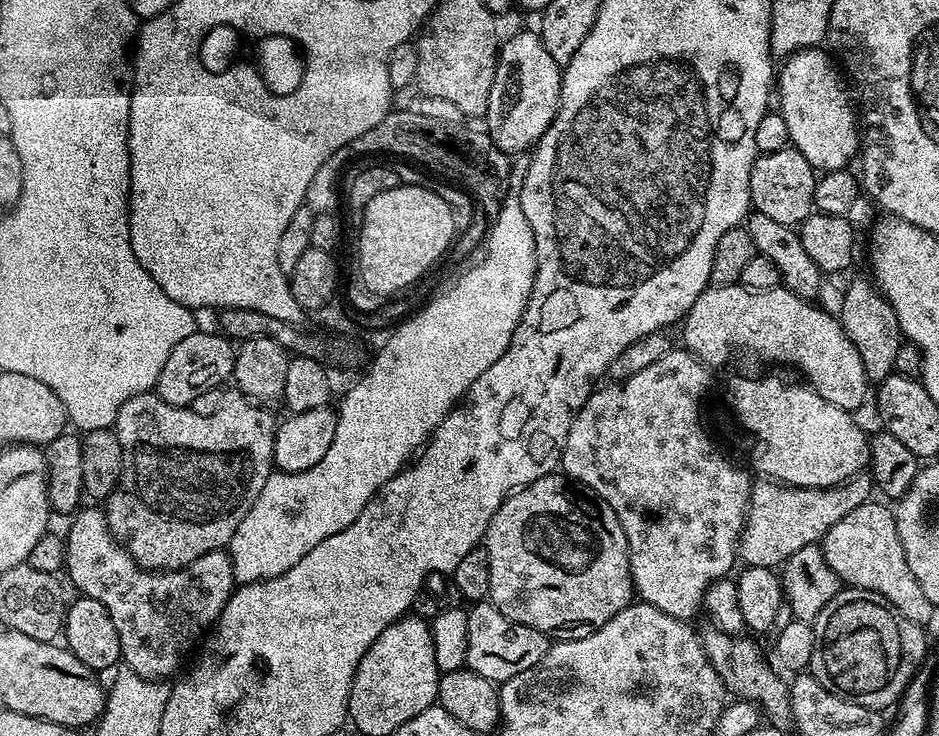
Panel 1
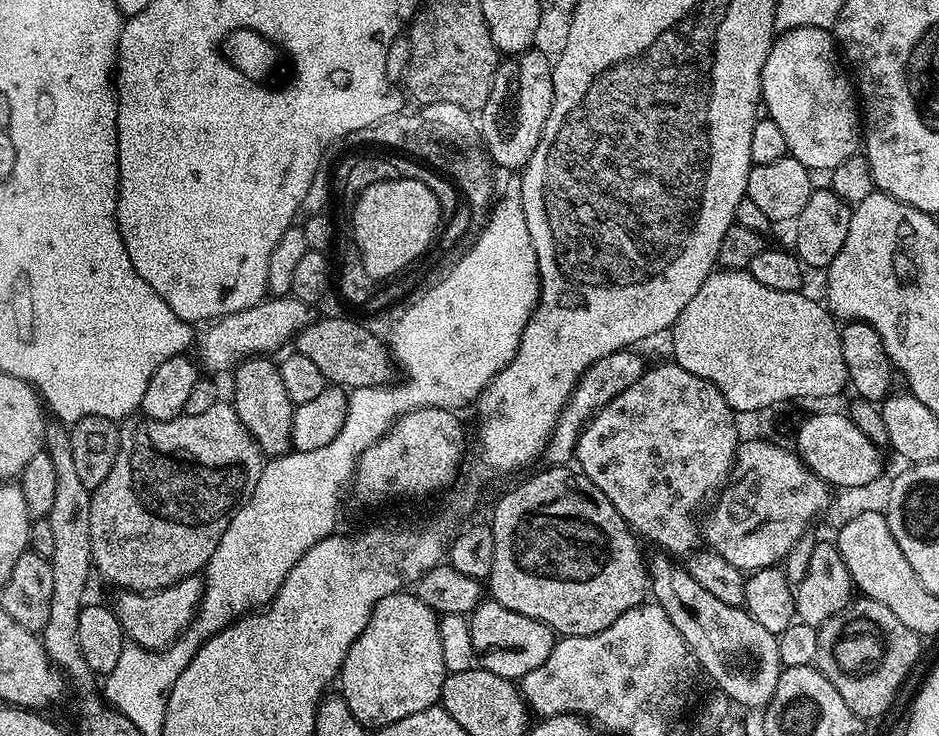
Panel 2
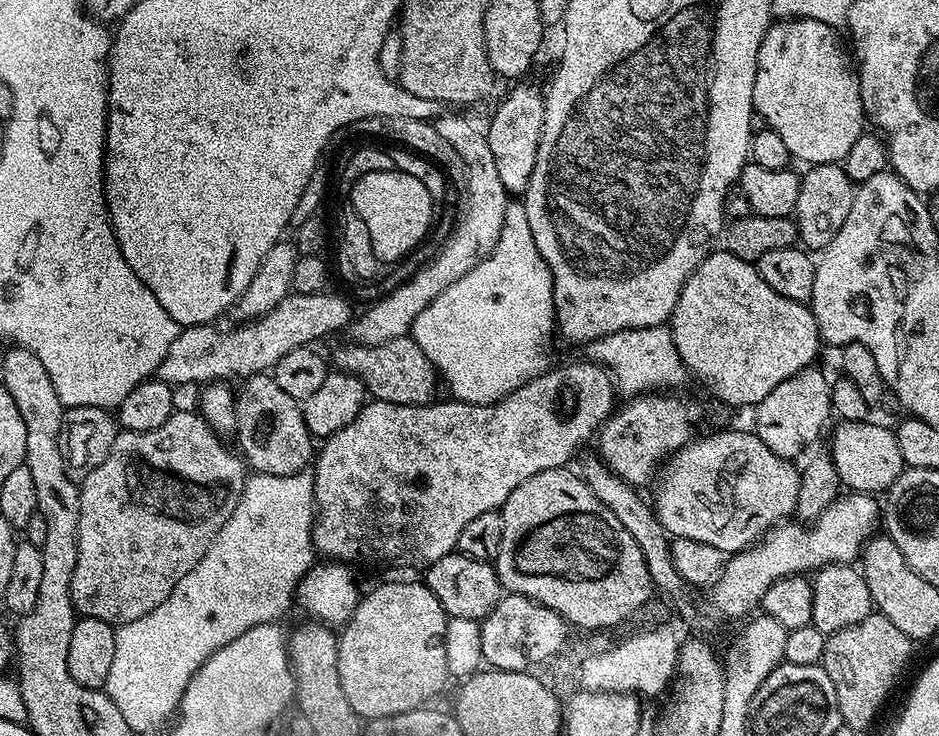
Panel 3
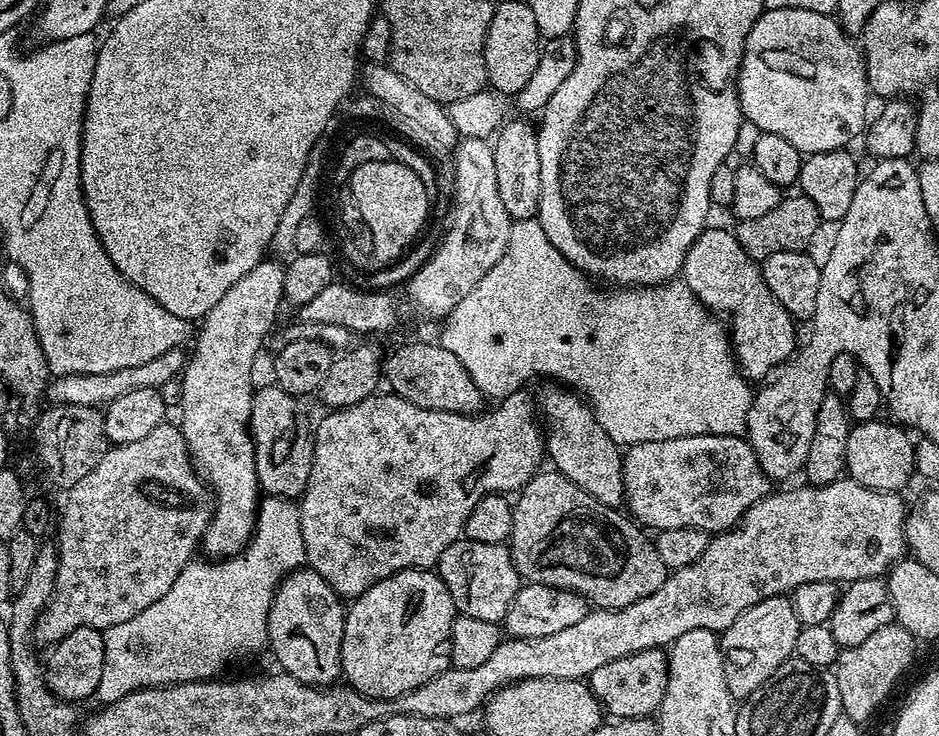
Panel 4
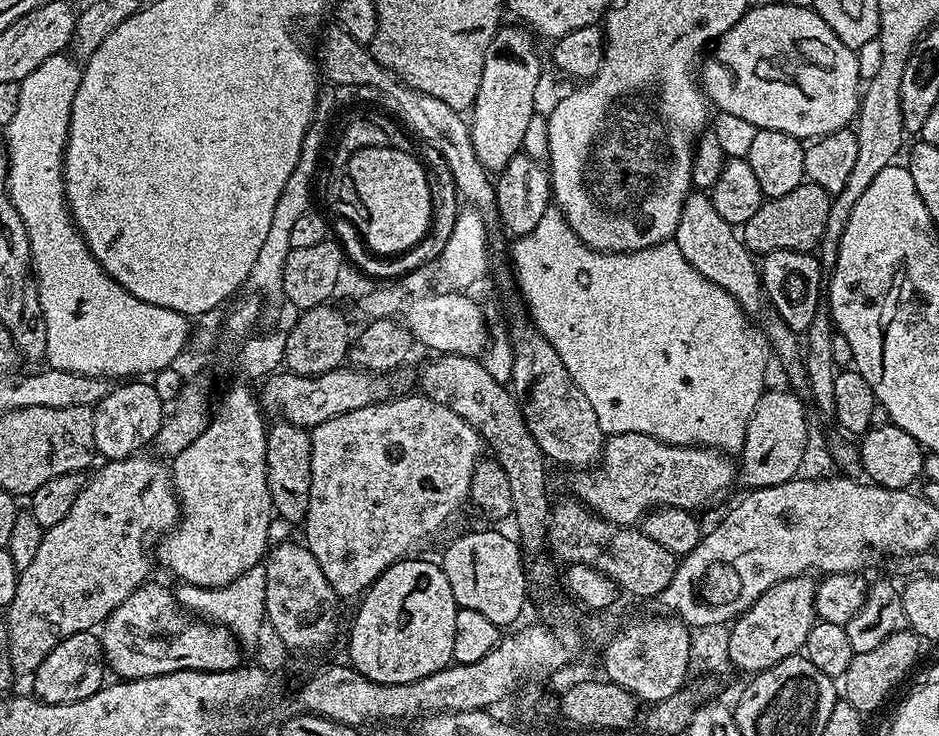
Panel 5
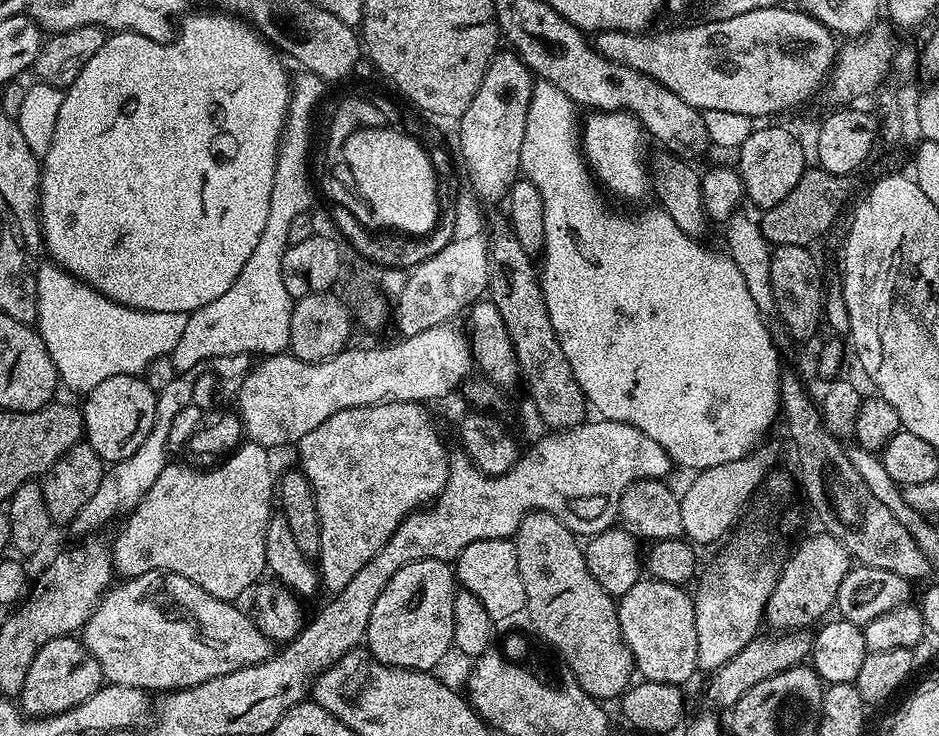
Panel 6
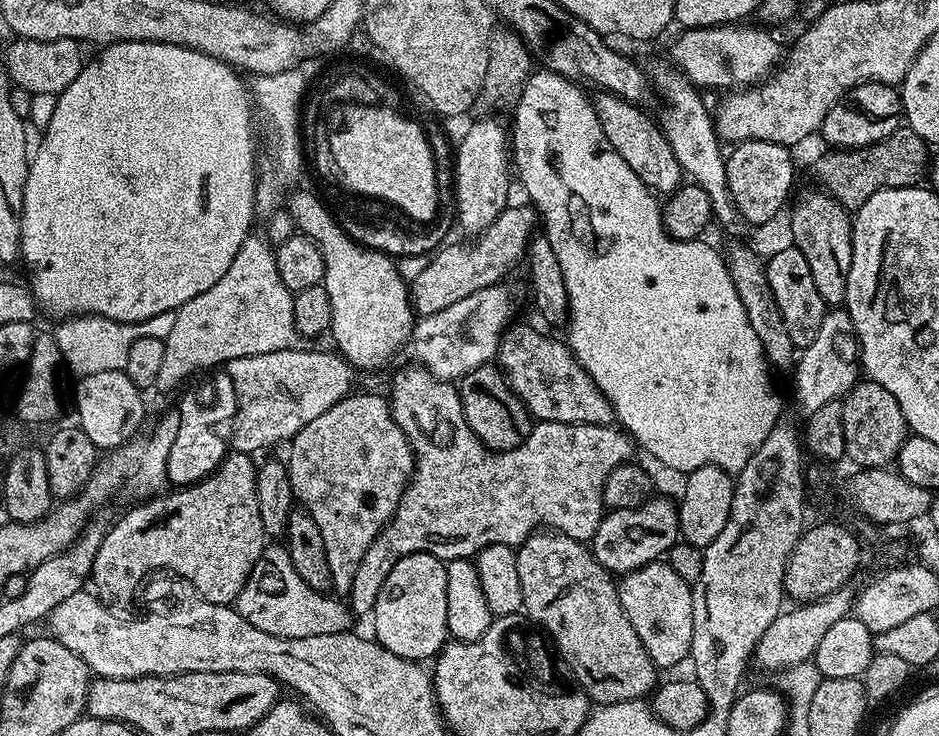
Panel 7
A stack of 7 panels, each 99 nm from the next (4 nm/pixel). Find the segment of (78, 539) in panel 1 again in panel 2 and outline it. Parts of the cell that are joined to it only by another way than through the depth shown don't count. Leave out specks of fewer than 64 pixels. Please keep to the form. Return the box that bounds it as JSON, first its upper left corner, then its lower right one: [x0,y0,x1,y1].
[114,575,204,650]

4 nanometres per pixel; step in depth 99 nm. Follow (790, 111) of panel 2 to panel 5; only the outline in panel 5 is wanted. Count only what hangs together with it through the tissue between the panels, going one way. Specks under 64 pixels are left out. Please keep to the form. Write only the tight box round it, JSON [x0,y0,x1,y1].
[702,2,862,142]

